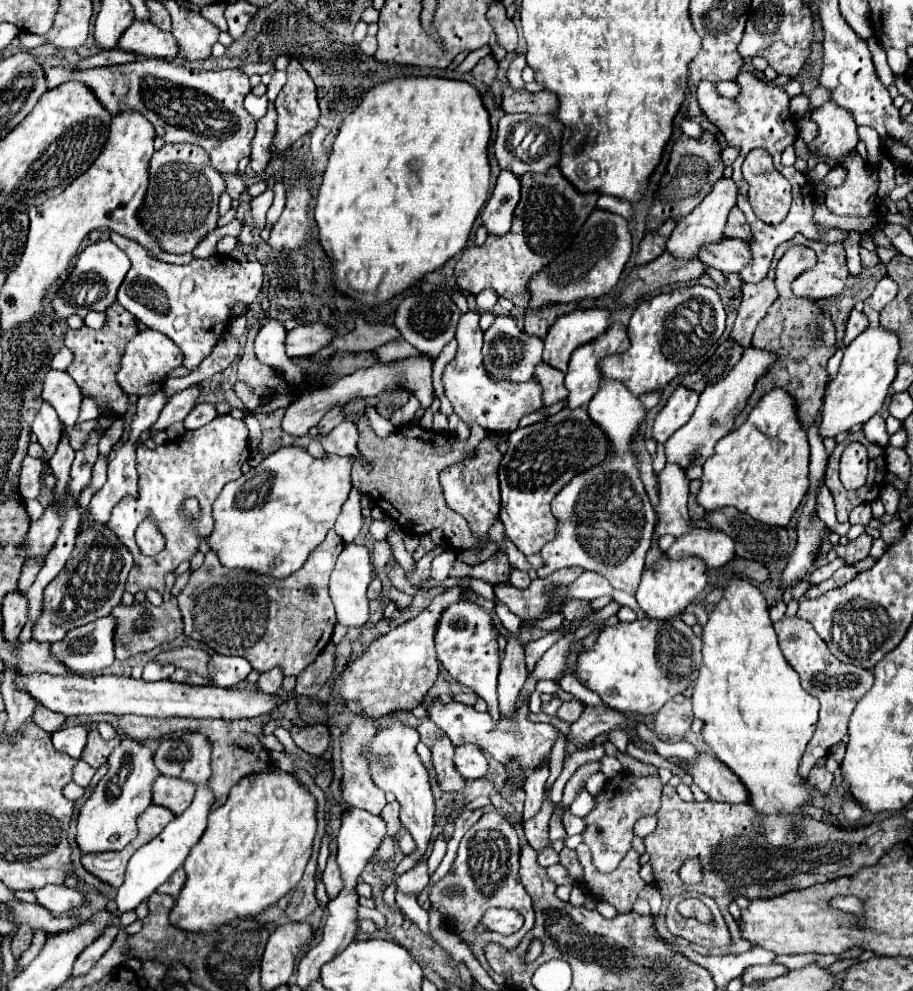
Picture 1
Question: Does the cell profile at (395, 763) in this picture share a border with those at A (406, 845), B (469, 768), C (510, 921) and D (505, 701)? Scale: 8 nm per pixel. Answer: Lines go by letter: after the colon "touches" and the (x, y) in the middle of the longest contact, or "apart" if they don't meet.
A: touches (412, 839)
B: apart
C: apart
D: apart

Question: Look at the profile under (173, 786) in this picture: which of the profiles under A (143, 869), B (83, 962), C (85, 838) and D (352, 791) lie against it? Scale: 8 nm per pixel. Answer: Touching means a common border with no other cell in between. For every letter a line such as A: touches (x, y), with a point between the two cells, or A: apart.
A: touches (190, 803)
B: apart
C: touches (151, 788)
D: apart

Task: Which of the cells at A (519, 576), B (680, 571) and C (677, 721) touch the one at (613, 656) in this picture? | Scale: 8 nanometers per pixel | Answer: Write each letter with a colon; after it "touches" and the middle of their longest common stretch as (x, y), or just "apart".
A: apart
B: touches (661, 620)
C: touches (663, 705)

